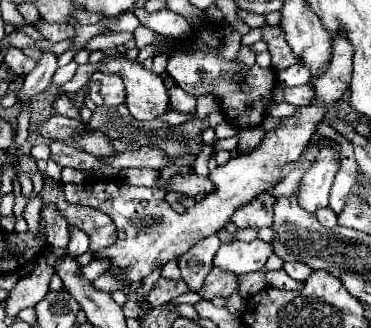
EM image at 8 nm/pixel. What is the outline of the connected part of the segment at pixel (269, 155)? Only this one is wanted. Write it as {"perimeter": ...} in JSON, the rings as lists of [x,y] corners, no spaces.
{"perimeter":[[[311,104],[297,110],[295,116],[285,118],[283,126],[277,132],[265,134],[263,142],[253,152],[237,154],[225,166],[217,166],[215,170],[211,170],[209,178],[215,190],[199,200],[195,206],[187,208],[183,214],[171,208],[171,204],[165,200],[167,192],[159,184],[153,184],[151,188],[131,186],[121,180],[65,184],[65,200],[77,206],[97,208],[115,222],[117,242],[109,248],[103,248],[101,254],[111,258],[113,266],[123,268],[123,278],[127,282],[137,282],[149,276],[157,266],[183,256],[199,240],[217,234],[239,206],[249,204],[265,190],[273,190],[281,182],[281,168],[301,156],[307,142],[315,134],[315,124],[323,120],[323,116],[325,108]]]}

